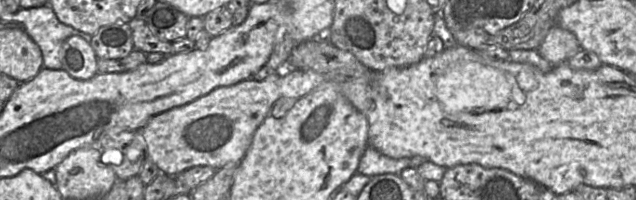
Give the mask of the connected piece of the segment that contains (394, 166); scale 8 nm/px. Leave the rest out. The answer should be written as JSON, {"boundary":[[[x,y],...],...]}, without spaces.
{"boundary":[[[367,146],[362,154],[357,173],[370,177],[380,174],[400,174],[405,168],[410,167],[411,158],[390,158],[371,146]]]}

